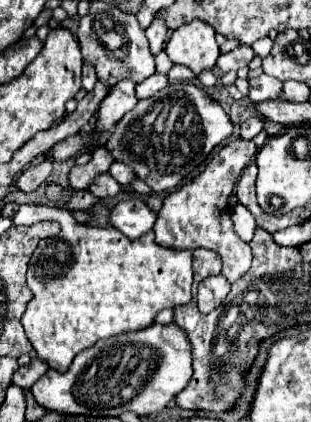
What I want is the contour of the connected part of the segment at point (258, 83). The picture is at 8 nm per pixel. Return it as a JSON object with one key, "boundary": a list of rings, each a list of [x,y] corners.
{"boundary":[[[256,76],[256,78],[250,78],[250,92],[248,92],[248,98],[252,102],[264,102],[264,100],[274,100],[280,96],[280,90],[282,90],[282,82],[280,80],[274,80],[272,76]]]}

